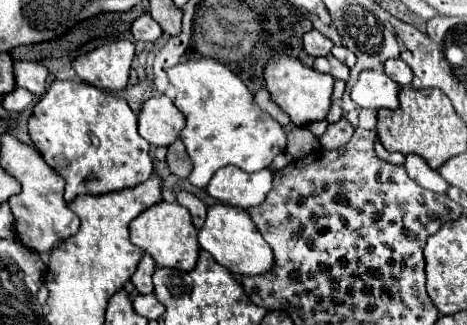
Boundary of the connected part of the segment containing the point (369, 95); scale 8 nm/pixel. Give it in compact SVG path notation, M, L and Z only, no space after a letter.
M362 71L352 87L354 103L368 109L396 109L400 105L398 93L400 85L380 71Z

